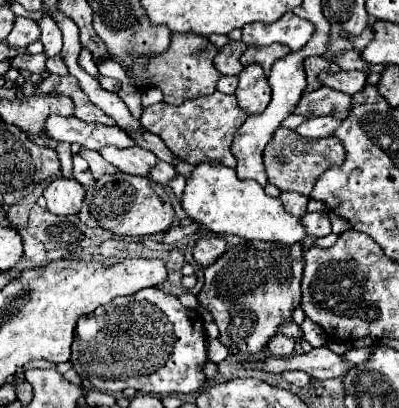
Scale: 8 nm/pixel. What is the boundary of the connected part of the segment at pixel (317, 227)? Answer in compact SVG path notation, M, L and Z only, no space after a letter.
M307 213L302 219L302 225L308 233L308 237L304 239L303 252L309 250L318 238L325 237L331 233L331 224L328 213Z

